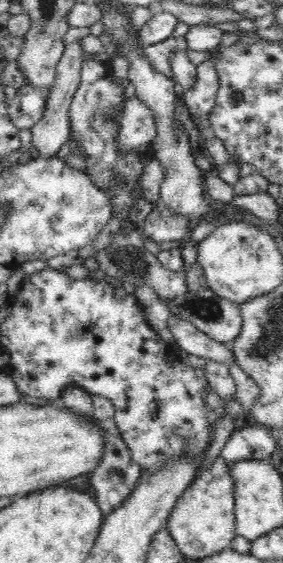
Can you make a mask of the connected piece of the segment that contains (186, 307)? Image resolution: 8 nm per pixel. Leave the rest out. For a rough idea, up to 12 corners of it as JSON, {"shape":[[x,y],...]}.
{"shape":[[209,288],[165,300],[219,343],[241,334],[240,304]]}

